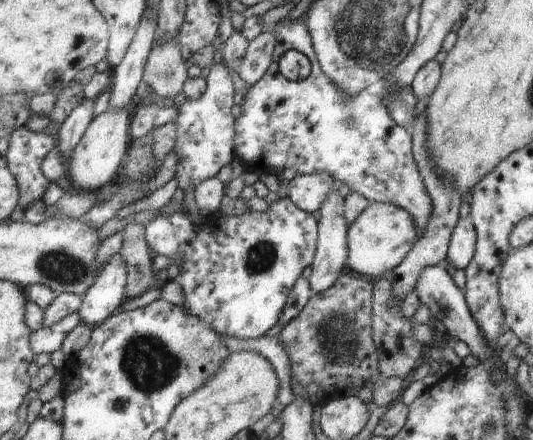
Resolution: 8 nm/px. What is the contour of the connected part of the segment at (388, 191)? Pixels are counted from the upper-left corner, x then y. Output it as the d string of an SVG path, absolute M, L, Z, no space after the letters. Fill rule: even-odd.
M285 17L270 29L277 37L273 59L264 77L248 88L243 97L241 113L235 121L234 153L241 159L245 171L255 169L258 173L276 174L294 167L298 174L329 173L338 185L346 183L352 192L363 195L370 203L392 204L404 208L411 215L420 237L427 230L433 205L418 171L413 156L412 138L406 128L394 123L388 107L378 97L376 89L364 89L354 96L346 96L330 83L319 66L304 18L288 20ZM288 49L296 49L310 60L311 73L306 79L293 82L284 78L278 70L277 60Z

